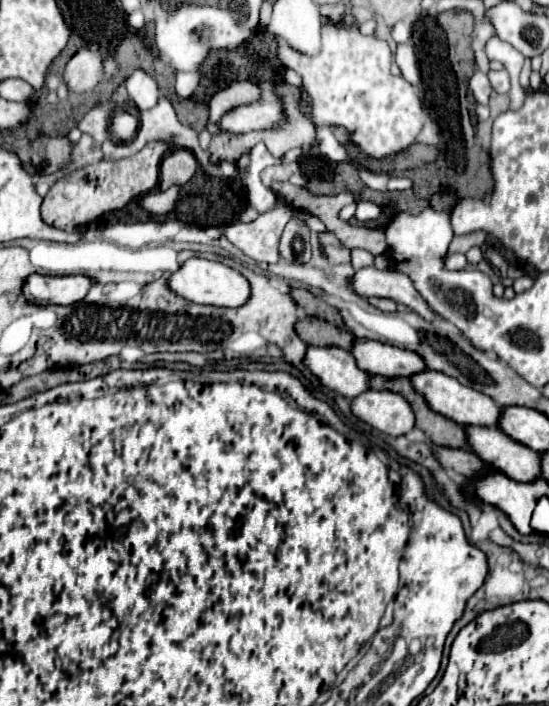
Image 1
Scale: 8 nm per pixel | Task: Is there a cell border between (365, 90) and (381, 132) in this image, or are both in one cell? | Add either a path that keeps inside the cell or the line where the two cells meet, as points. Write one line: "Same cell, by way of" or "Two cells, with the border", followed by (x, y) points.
Same cell, by way of (374, 109)

